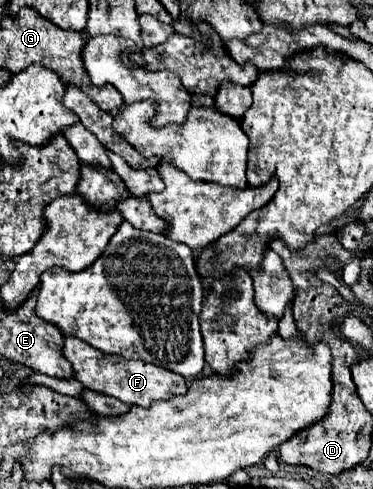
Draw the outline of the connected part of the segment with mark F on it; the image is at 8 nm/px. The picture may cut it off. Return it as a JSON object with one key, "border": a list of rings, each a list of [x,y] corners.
{"border":[[[65,336],[63,356],[73,366],[73,378],[79,380],[85,388],[89,388],[93,392],[99,392],[99,394],[113,396],[113,398],[117,398],[121,402],[127,402],[127,404],[137,404],[137,406],[149,408],[151,402],[169,400],[177,394],[187,392],[185,378],[171,372],[171,370],[165,370],[161,366],[149,364],[149,362],[143,362],[143,360],[125,360],[121,356],[97,352],[91,344],[85,344],[83,340],[77,340],[73,336]]]}

